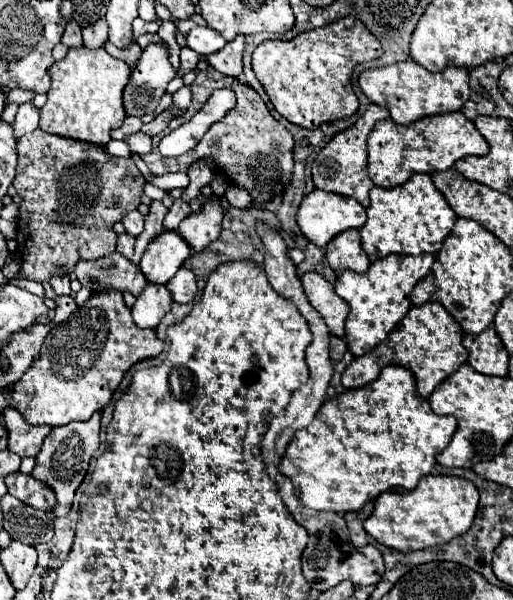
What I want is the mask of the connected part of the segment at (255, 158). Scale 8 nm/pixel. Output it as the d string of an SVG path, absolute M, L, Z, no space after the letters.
M206 67L196 75L196 81L192 83L192 103L186 109L186 121L194 117L194 113L206 103L206 99L212 95L214 89L228 87L238 95L238 105L232 113L228 113L220 123L214 123L210 131L204 135L204 139L188 153L180 157L162 157L156 145L164 135L152 137L152 151L148 155L142 155L142 161L150 167L152 175L166 175L170 171L182 171L186 173L188 167L200 159L212 159L216 163L216 171L226 175L228 181L236 187L248 189L252 195L252 203L248 207L260 207L264 209L264 203L272 201L276 195L284 193L292 181L294 161L292 161L292 135L288 129L284 129L268 111L266 103L260 99L260 95L240 83L236 77L228 77L218 73L214 67Z

